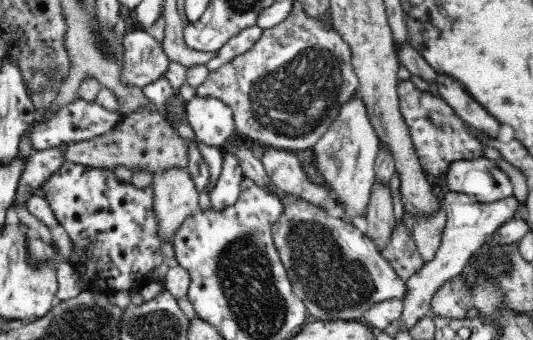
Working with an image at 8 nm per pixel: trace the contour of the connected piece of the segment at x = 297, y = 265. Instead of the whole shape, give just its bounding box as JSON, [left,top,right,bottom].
[233,143,406,322]

